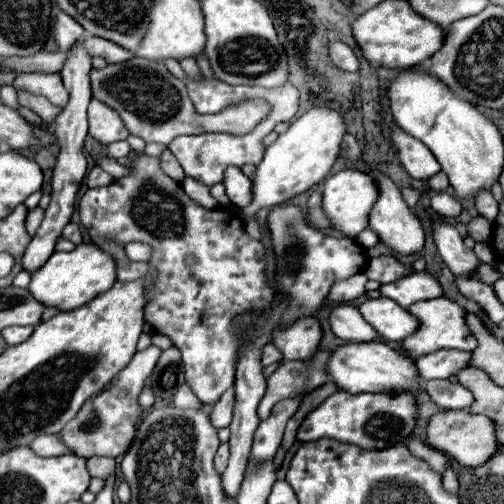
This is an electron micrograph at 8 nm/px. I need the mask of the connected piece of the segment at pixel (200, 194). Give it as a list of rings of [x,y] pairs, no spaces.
[[[184,176],[182,186],[184,186],[186,194],[190,194],[192,200],[196,200],[198,204],[202,204],[204,208],[214,208],[214,206],[218,206],[218,202],[210,196],[208,186],[202,184],[200,180],[194,180],[194,178],[190,178],[190,176]]]

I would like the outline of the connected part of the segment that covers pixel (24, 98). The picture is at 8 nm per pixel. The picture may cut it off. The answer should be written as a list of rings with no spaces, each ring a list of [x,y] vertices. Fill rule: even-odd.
[[[18,92],[18,102],[20,102],[20,106],[26,106],[32,112],[36,112],[46,124],[52,124],[54,118],[62,112],[62,108],[50,104],[44,96],[34,96],[30,92]]]

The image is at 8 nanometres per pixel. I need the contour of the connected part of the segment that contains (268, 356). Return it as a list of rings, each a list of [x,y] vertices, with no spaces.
[[[266,344],[262,348],[262,366],[268,366],[272,362],[280,362],[282,360],[282,354],[278,352],[278,348],[274,348],[272,344]]]

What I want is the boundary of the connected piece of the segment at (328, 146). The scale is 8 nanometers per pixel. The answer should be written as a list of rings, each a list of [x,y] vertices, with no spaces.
[[[312,108],[292,122],[288,132],[280,134],[278,140],[266,148],[262,162],[256,166],[252,200],[244,208],[244,216],[254,216],[260,208],[276,208],[322,182],[338,158],[344,134],[346,126],[342,116],[330,108]]]

